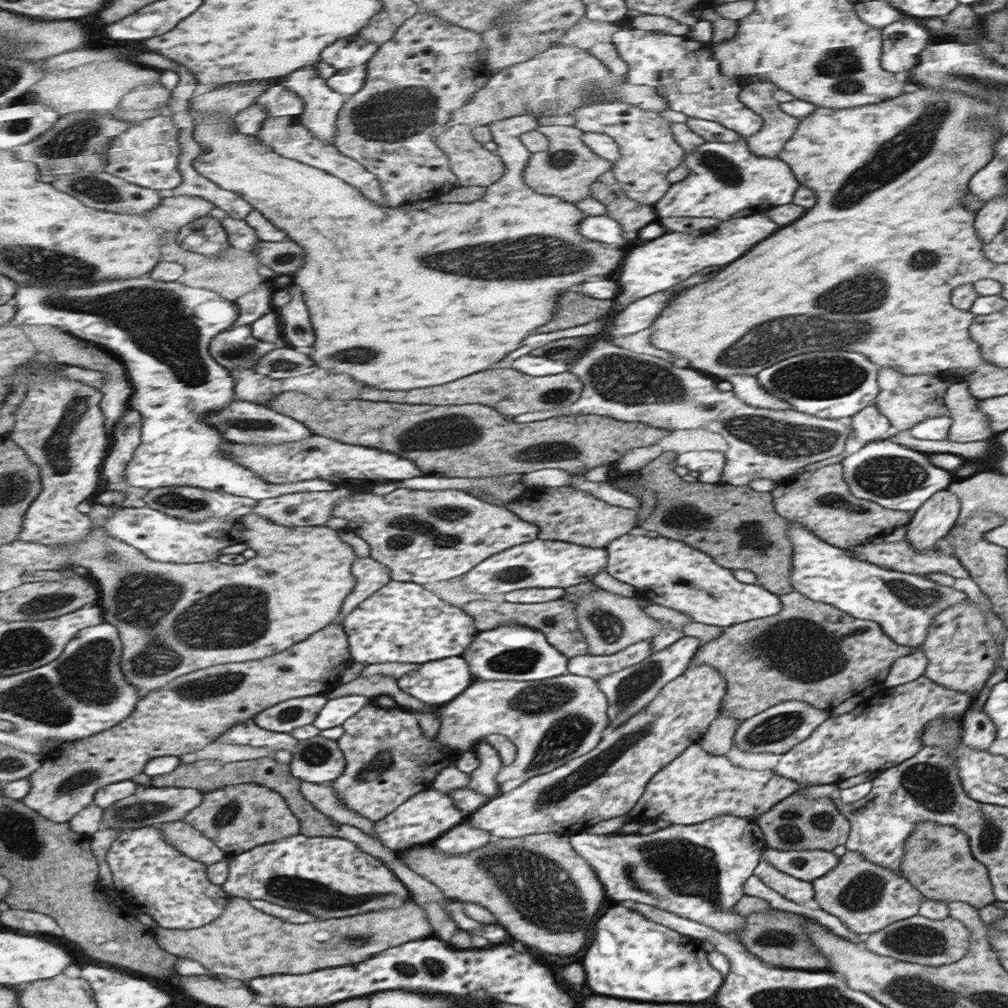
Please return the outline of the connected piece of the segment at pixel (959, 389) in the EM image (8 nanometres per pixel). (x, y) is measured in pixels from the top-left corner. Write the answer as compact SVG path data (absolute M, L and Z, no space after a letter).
M966 381L950 382L950 385L944 392L944 406L948 409L948 426L951 426L951 428L947 428L947 440L964 443L990 440L990 438L995 435L989 428L989 421L975 405L977 405L977 400L973 398L973 396L970 396Z

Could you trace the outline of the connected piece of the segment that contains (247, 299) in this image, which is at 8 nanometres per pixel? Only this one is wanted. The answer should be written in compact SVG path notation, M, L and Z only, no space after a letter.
M263 283L258 289L240 296L236 300L237 305L240 307L240 317L235 326L252 325L262 316L275 310L272 304L274 293L267 288L267 284Z

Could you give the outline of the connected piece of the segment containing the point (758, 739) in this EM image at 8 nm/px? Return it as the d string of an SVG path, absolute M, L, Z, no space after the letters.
M791 700L791 702L777 703L766 708L758 715L753 715L739 722L733 734L733 745L747 752L762 752L784 754L796 744L803 743L811 733L815 732L830 716L830 709L818 709L808 705L805 701Z

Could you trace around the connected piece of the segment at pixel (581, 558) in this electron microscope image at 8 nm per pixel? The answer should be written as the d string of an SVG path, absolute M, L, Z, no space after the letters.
M537 540L508 548L485 559L474 570L463 575L463 585L481 595L505 594L521 588L569 588L589 582L602 568L607 567L605 548L591 548L560 540Z

